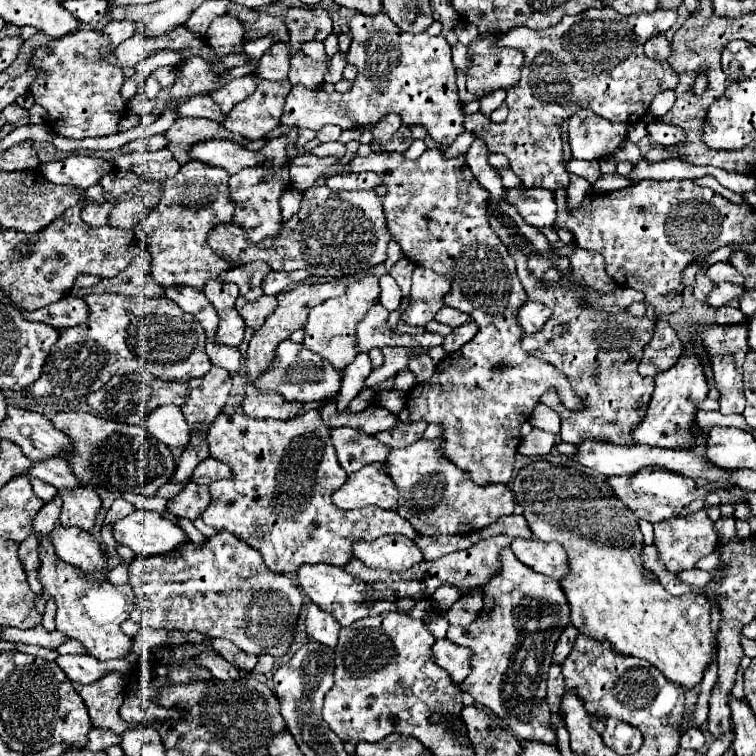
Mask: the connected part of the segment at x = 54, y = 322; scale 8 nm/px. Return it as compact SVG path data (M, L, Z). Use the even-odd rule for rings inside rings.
M64 296L64 298L60 298L56 304L44 306L44 308L40 308L40 310L34 310L34 312L22 310L22 308L18 308L18 310L22 312L22 316L24 316L26 320L30 320L30 322L42 322L42 324L48 324L48 326L54 326L54 328L68 328L68 326L78 326L78 324L86 322L86 316L88 316L88 312L86 312L86 302L84 302L82 298L74 298L74 296Z

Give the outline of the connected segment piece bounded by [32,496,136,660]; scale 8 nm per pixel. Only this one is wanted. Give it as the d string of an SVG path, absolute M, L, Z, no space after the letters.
M56 496L52 502L44 502L40 512L34 516L34 534L40 538L40 560L42 566L38 570L40 574L40 584L44 586L44 594L48 594L58 610L56 610L56 630L68 634L68 638L74 638L82 642L90 656L108 660L108 658L124 658L130 648L132 640L120 630L120 624L130 616L136 604L136 594L130 584L120 584L114 586L110 582L92 582L86 580L80 570L74 566L68 566L62 562L52 546L50 534L58 524L58 516L62 510L62 500Z

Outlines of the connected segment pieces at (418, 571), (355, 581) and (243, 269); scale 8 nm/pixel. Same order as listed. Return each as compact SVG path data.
M492 536L486 540L480 540L478 544L460 550L460 552L452 552L446 554L434 562L422 562L420 566L414 566L414 580L408 582L394 582L394 580L386 580L386 582L374 582L374 590L376 590L376 598L380 600L390 600L396 602L398 598L410 594L416 600L430 600L432 594L436 592L438 586L442 584L456 584L464 590L464 594L476 586L484 586L484 582L488 582L488 578L492 578L492 574L496 574L498 566L500 566L500 550L504 546L508 546L512 540L508 536Z
M320 564L320 566L302 566L298 570L298 582L300 586L304 588L306 596L316 604L320 606L324 612L332 614L334 620L340 624L340 626L350 626L352 622L360 620L360 618L366 618L372 610L372 602L374 598L370 596L372 592L372 586L370 582L362 580L362 578L356 578L348 572L344 572L342 568L338 566L328 566L328 564Z
M258 260L258 262L250 262L250 264L244 264L240 268L223 272L219 278L234 282L240 288L240 294L246 296L248 300L252 300L252 276L254 276L254 272L270 272L270 266L266 262Z

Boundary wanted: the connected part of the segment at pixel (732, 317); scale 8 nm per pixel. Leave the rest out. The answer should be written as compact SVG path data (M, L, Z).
M722 306L718 308L718 324L722 326L734 326L734 324L742 324L746 320L746 316L732 306Z

